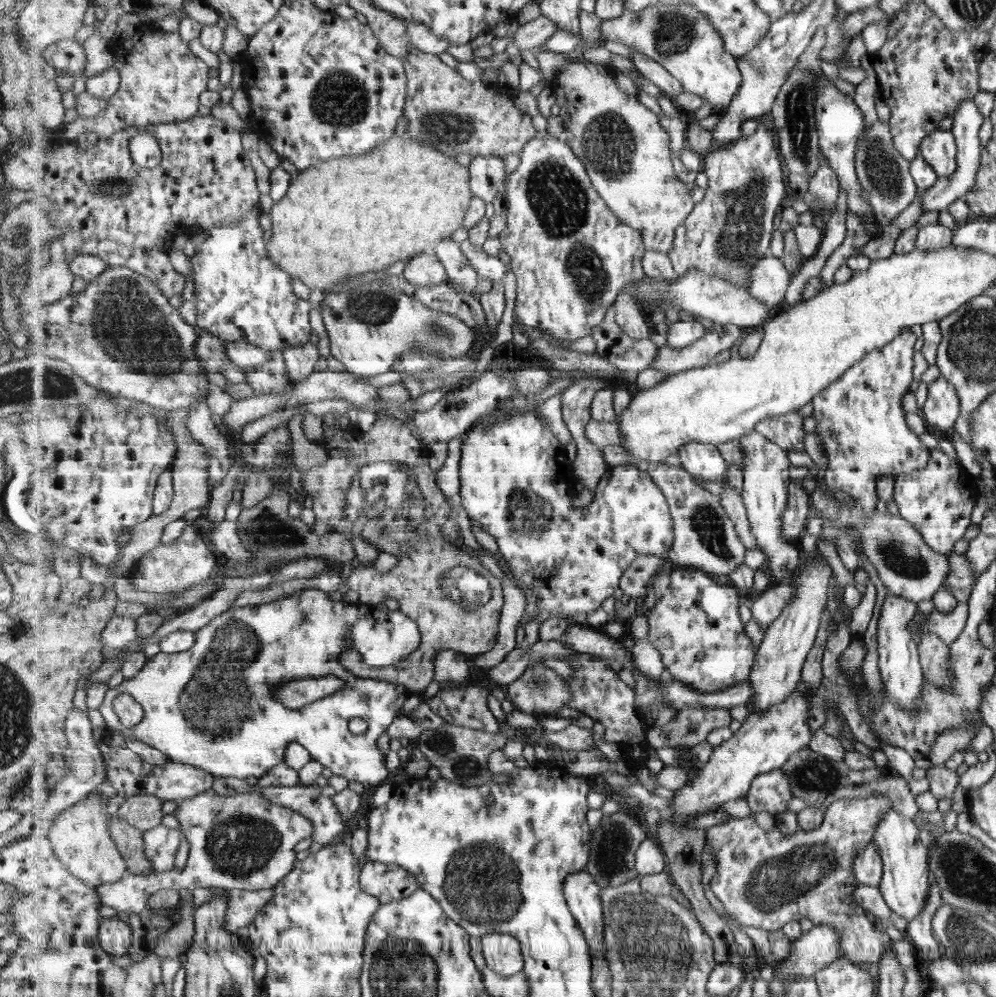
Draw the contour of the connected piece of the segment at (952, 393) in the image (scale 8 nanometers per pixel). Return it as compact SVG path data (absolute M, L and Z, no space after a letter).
M941 375L927 385L921 416L929 428L941 432L949 430L960 416L960 398L956 389Z

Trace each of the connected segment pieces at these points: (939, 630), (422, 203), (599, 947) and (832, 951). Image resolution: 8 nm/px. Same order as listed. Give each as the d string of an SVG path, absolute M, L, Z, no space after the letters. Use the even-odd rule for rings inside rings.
M965 602L956 603L948 613L938 613L932 610L927 615L927 619L917 625L913 619L907 621L907 630L909 634L925 634L925 632L937 633L941 640L949 645L964 630L968 618L968 605Z
M393 135L385 145L373 149L366 155L344 156L337 159L329 159L323 163L319 163L316 167L309 167L307 170L299 173L292 180L292 187L284 200L274 203L271 210L271 231L272 237L267 244L269 249L269 257L280 265L288 274L298 277L308 288L329 289L342 280L347 280L355 274L362 274L364 277L372 276L381 270L391 268L395 262L410 259L413 260L418 255L425 253L427 245L434 242L441 242L449 239L455 230L462 228L468 211L472 207L474 193L472 192L472 184L470 183L471 173L469 165L459 164L457 158L447 155L438 148L431 147L427 143L423 143L421 139L413 136Z
M573 873L565 879L565 896L577 922L584 929L592 957L606 956L608 938L601 886L592 874Z
M813 925L793 944L792 954L780 964L775 976L781 981L787 978L809 978L840 958L841 936L835 926Z

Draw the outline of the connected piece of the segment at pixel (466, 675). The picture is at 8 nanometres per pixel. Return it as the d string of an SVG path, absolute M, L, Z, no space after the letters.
M442 649L435 660L434 681L437 683L450 681L452 687L463 687L471 683L471 660L461 652Z

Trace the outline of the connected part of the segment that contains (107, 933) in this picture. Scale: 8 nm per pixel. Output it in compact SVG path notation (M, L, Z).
M104 918L100 928L101 946L109 955L129 954L133 945L133 928L128 922L118 918Z

